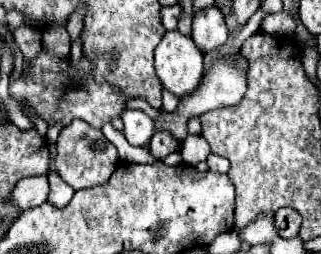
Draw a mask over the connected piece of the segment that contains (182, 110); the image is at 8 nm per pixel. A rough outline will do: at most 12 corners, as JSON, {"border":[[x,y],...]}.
{"border":[[227,62],[211,66],[173,114],[161,114],[157,130],[185,140],[187,120],[245,94],[245,72]]}

